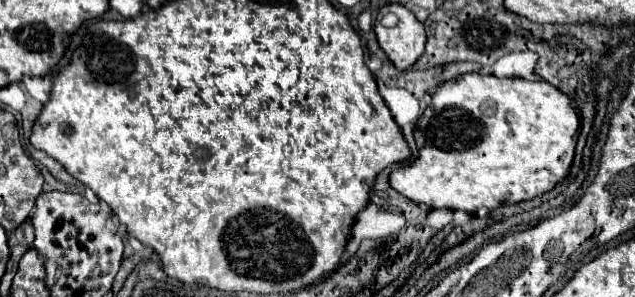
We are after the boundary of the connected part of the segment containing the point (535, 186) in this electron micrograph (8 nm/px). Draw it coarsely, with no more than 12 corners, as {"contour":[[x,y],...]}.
{"contour":[[545,81],[435,89],[389,185],[429,209],[567,177],[575,103]]}

